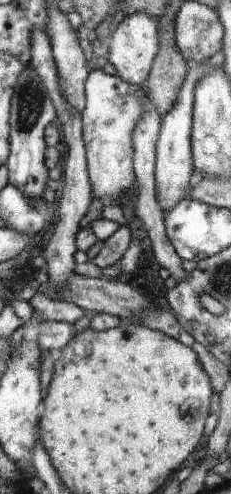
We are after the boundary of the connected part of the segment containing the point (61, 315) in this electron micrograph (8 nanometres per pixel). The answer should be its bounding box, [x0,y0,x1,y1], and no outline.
[28,291,90,325]

